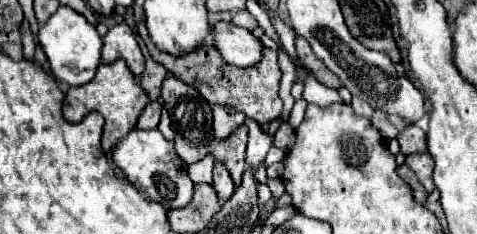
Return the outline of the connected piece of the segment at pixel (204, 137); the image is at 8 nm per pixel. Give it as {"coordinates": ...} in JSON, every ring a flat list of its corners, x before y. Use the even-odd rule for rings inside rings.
{"coordinates":[[169,75,161,87,161,99,167,111,171,111,171,127,175,131,175,149,177,155,187,163,195,163,209,153,209,145,213,143,213,115,209,103,195,91,195,87,183,83,181,79]]}

